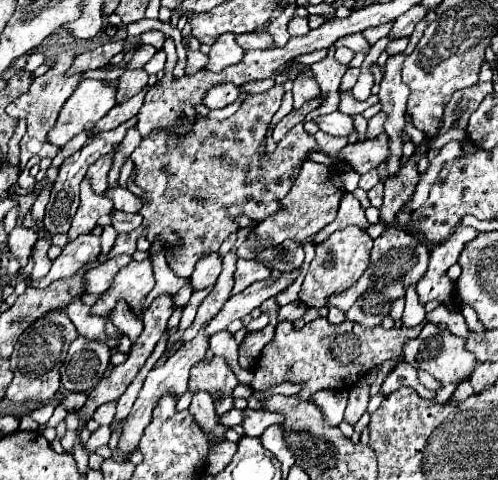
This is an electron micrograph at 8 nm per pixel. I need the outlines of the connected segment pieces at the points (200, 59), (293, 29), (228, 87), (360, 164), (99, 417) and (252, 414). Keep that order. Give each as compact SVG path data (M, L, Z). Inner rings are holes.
M187 51L187 69L185 73L187 75L193 75L195 71L201 71L207 67L207 55L201 53L201 51Z
M295 15L295 17L291 19L291 23L289 23L289 33L291 33L291 37L297 37L297 35L307 35L309 31L311 31L311 27L309 27L309 21L307 21L305 17Z
M223 83L217 87L211 87L207 91L207 97L203 99L203 105L207 105L209 109L221 109L231 105L235 99L239 97L239 87L233 83Z
M381 133L379 137L363 143L349 143L345 149L341 149L339 159L351 163L353 169L363 175L387 159L387 135Z
M105 403L103 407L99 407L99 409L93 413L93 419L95 419L99 425L111 425L111 421L115 419L115 405L117 405L117 403Z
M243 409L243 429L245 429L245 435L253 435L253 437L259 437L263 433L265 427L269 425L275 425L275 423L281 423L283 421L283 415L279 413L271 413L271 411L253 411L253 409Z

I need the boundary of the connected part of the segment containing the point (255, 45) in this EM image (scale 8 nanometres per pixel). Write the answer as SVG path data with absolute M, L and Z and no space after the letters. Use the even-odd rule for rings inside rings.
M253 31L253 33L243 33L237 37L237 43L249 51L249 49L271 49L273 47L273 37L269 31Z

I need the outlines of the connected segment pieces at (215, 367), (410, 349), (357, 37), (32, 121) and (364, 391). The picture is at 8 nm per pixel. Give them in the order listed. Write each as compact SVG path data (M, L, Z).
M213 357L211 361L199 361L195 367L191 367L191 377L189 377L189 389L195 391L207 391L215 395L217 391L221 393L221 401L215 401L215 411L221 415L229 409L233 409L233 397L231 391L237 385L237 377L233 371L227 367L223 357Z
M425 323L421 335L415 337L415 339L409 339L403 345L403 355L405 355L405 361L413 361L415 367L421 367L427 373L431 373L443 387L449 385L449 383L461 385L463 381L467 381L471 377L473 369L479 365L477 357L471 351L465 349L463 337L457 337L447 329L443 331L435 323Z
M356 33L356 34L344 36L340 38L334 44L334 46L336 48L340 46L345 46L353 50L355 53L363 52L365 54L368 54L371 48L371 45L367 42L367 40L364 38L362 33Z
M61 53L61 55L57 55L55 63L49 67L49 71L45 75L33 79L29 91L7 105L7 113L9 115L27 121L27 133L21 139L21 155L23 157L33 157L33 155L37 155L37 157L55 157L59 153L59 149L55 145L47 143L47 131L55 125L57 113L59 113L61 105L67 101L67 97L73 93L73 89L79 83L79 75L65 77L65 71L71 67L73 57L75 57L75 53Z
M357 383L351 391L349 391L349 403L345 409L345 421L349 425L355 425L359 421L359 417L365 413L369 403L369 385L367 383Z

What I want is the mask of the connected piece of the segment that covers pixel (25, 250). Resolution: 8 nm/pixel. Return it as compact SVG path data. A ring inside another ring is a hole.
M15 227L9 235L9 251L11 255L21 263L21 267L27 265L29 255L31 255L31 247L37 241L37 235L33 229L25 229L25 227Z

